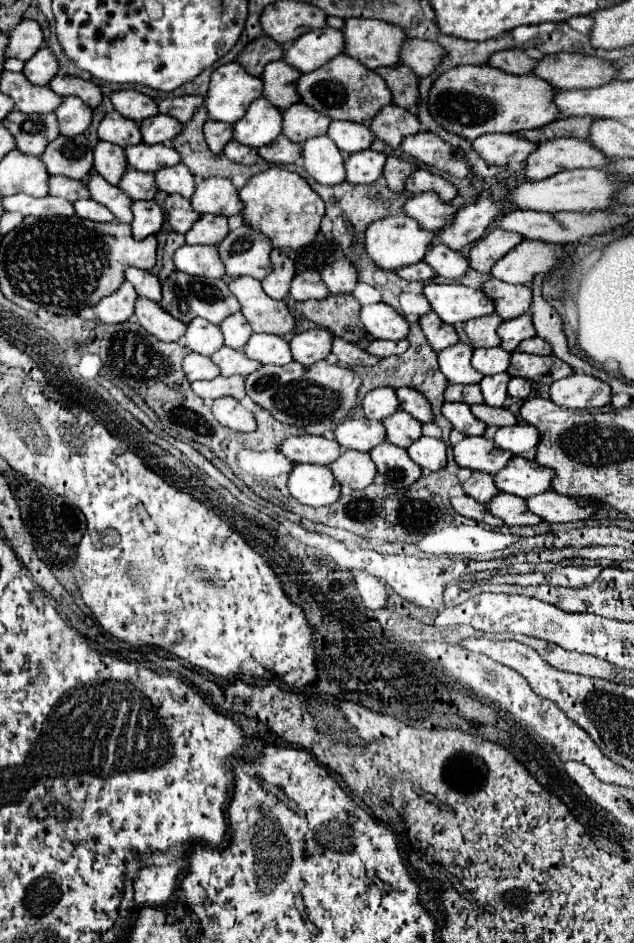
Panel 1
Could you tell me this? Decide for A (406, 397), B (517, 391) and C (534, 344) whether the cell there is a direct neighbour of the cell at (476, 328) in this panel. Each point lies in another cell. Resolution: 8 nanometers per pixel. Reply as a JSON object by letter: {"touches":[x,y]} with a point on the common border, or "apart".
{"A":"apart","B":"apart","C":"apart"}

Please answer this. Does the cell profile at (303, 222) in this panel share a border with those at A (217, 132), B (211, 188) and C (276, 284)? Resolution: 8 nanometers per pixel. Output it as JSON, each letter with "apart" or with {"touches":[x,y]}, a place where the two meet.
{"A":"apart","B":{"touches":[240,201]},"C":{"touches":[280,250]}}

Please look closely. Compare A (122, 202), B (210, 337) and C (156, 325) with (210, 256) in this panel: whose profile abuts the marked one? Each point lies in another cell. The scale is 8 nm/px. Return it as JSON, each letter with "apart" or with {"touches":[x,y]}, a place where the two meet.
{"A":"apart","B":"apart","C":"apart"}

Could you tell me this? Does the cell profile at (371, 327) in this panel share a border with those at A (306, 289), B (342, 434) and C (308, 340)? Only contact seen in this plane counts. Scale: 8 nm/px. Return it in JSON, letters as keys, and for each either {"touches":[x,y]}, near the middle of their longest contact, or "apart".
{"A":"apart","B":"apart","C":"apart"}

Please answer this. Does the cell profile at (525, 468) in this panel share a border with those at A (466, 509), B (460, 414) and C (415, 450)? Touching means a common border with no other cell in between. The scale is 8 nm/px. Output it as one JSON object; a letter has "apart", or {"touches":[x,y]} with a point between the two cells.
{"A":"apart","B":"apart","C":"apart"}

